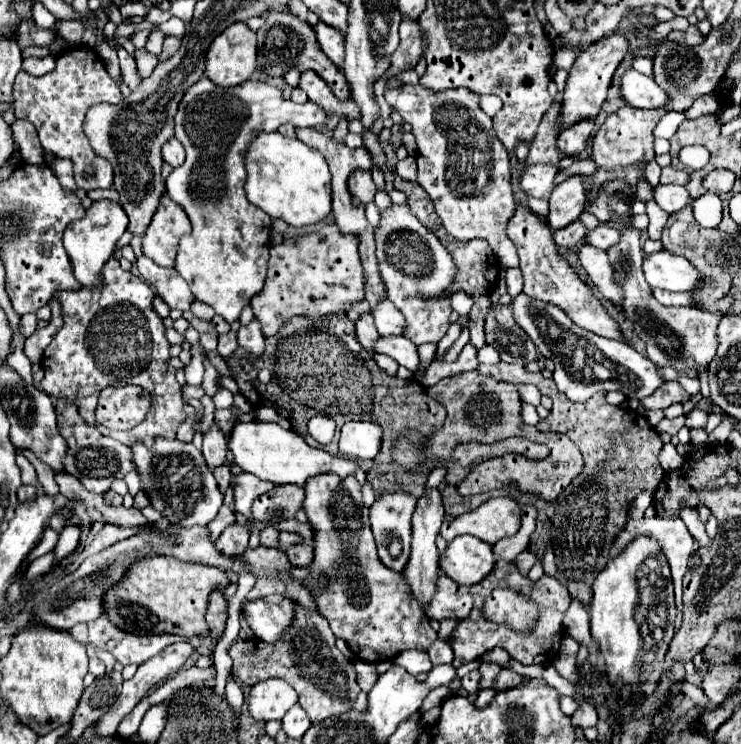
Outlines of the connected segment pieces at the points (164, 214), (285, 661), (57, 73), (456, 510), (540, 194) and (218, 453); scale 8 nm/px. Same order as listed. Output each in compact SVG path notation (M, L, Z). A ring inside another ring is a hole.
M164 193L142 241L144 255L162 267L174 267L178 239L188 231L190 219L186 217L186 211Z
M294 603L294 619L286 633L276 643L264 643L262 639L238 639L228 655L232 657L232 677L244 685L256 685L272 677L288 681L296 693L300 707L308 713L312 725L318 725L326 719L338 717L352 709L360 687L356 683L354 665L336 649L336 637L322 615L308 611L302 605Z
M90 47L68 49L56 59L56 69L44 77L32 77L20 71L14 83L14 111L18 119L28 119L40 137L40 143L46 153L56 157L66 157L74 163L74 179L78 189L92 191L92 189L108 189L112 185L112 167L110 161L94 155L90 151L90 143L82 131L82 123L86 111L96 105L98 101L120 101L122 93L116 87L114 79L108 75L102 59ZM86 165L94 165L96 175L94 179L84 179Z
M447 486L442 491L442 501L446 515L459 516L480 506L484 500L488 499L486 493L462 497L455 486Z
M530 165L520 173L522 191L530 197L550 199L550 191L554 189L554 179L558 175L556 165Z
M214 425L208 433L204 433L202 453L212 471L226 463L226 439L224 433L218 429L218 425Z

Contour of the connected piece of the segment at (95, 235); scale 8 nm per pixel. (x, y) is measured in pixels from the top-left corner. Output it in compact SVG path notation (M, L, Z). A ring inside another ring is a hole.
M100 199L92 203L92 207L86 211L86 217L80 221L74 221L64 231L64 247L70 255L70 261L74 265L74 275L82 283L82 287L102 287L100 271L102 265L110 259L110 255L116 249L116 241L124 235L128 227L128 217L120 203Z

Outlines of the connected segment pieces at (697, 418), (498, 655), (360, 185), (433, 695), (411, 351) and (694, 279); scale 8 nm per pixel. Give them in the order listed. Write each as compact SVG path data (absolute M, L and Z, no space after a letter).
M694 409L690 415L686 415L686 427L704 429L706 427L706 421L708 421L708 413L706 411L700 411L700 409Z
M496 647L494 651L488 651L484 657L480 657L480 661L494 661L498 665L504 665L504 663L508 663L512 659L510 659L510 655L506 655L506 651L502 651L502 649Z
M354 169L352 175L350 175L350 179L348 179L348 187L350 187L350 193L354 195L354 203L366 205L366 203L374 201L376 185L372 181L370 171L366 171L366 169Z
M442 685L442 687L434 687L432 691L428 691L428 695L426 695L426 699L424 699L424 703L422 703L422 707L420 707L420 711L428 711L428 709L432 709L432 707L436 707L436 705L440 705L440 703L444 703L448 697L450 697L450 687L448 685Z
M380 337L374 343L374 351L390 355L392 359L398 361L398 365L402 365L410 371L416 371L416 367L418 367L416 345L412 341L408 341L406 337Z
M668 251L648 255L644 259L642 269L652 289L660 287L666 291L690 293L702 289L706 283L706 279L696 271L696 267L690 261Z

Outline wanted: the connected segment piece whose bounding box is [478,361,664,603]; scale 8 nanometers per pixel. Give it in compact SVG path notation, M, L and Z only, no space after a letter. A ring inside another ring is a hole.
M500 361L498 365L480 365L478 371L510 383L512 379L524 379L524 383L536 385L540 393L554 401L550 415L536 425L538 431L558 431L568 435L584 455L582 475L574 479L574 483L562 491L554 503L540 503L530 547L542 561L544 573L562 581L574 599L590 603L592 583L610 559L608 553L614 543L614 535L618 535L626 525L626 503L644 489L658 487L664 475L658 463L658 451L662 449L660 435L648 423L644 413L610 405L606 401L606 391L592 395L584 403L574 403L556 389L554 379L544 379L540 371L532 373L520 363L510 365Z

